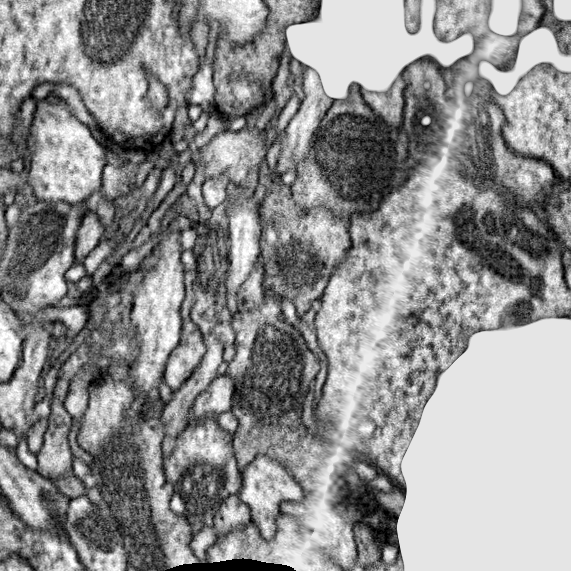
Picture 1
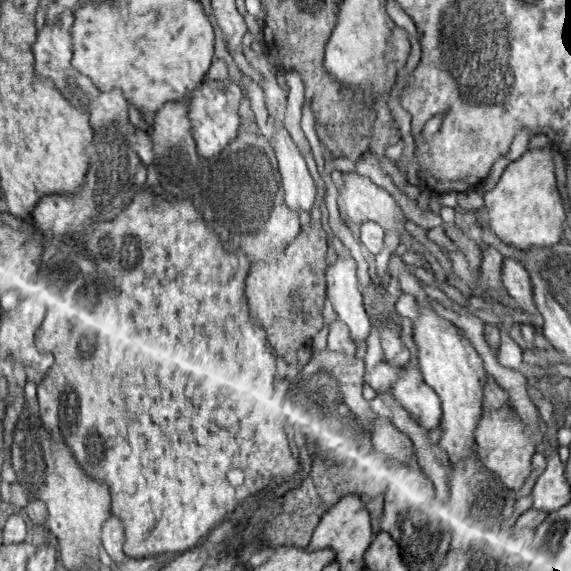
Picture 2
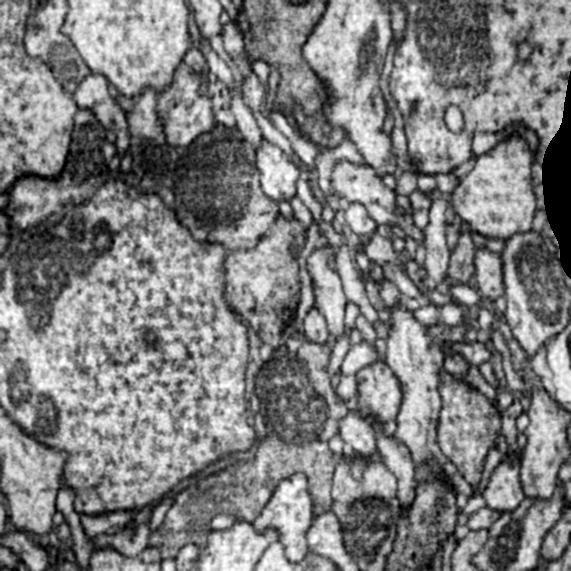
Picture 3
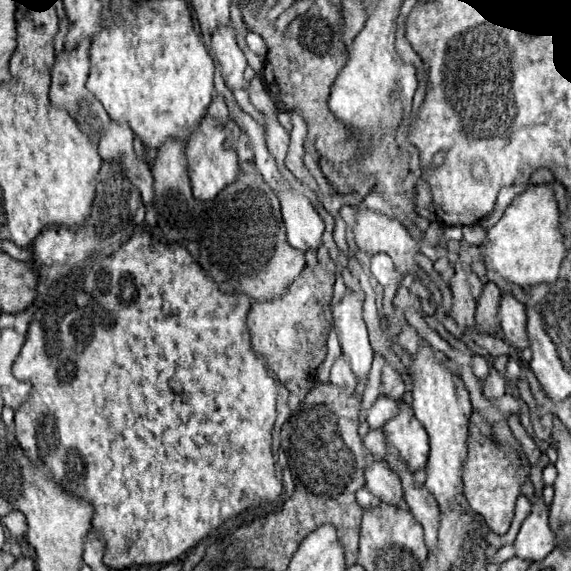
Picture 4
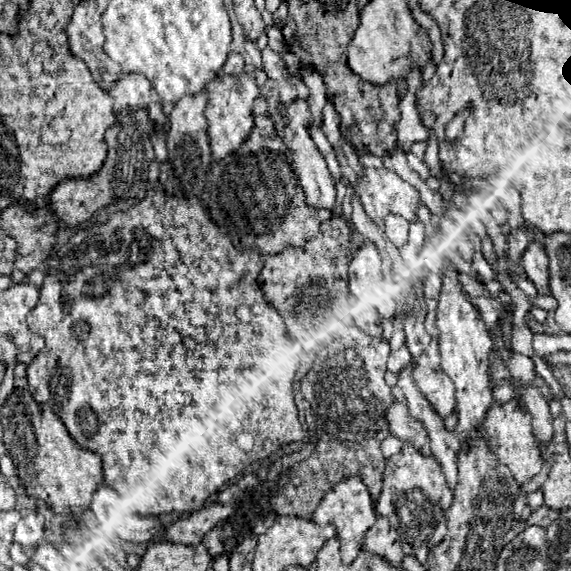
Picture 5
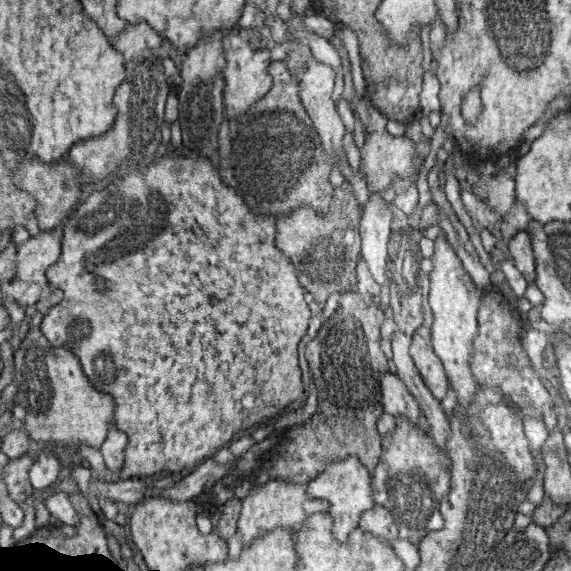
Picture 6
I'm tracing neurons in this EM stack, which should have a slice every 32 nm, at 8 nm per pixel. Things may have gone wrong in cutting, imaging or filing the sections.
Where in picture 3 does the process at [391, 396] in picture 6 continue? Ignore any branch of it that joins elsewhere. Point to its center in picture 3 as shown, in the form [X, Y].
[356, 432]

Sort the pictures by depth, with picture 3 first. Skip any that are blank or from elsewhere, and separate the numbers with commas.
3, 4, 2, 5, 1, 6

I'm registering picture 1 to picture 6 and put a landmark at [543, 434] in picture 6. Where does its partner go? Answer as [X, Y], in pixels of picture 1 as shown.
[68, 406]

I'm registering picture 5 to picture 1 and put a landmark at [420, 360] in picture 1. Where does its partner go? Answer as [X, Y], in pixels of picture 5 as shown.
[182, 380]

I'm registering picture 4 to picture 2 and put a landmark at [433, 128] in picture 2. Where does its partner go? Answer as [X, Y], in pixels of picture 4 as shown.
[440, 161]

